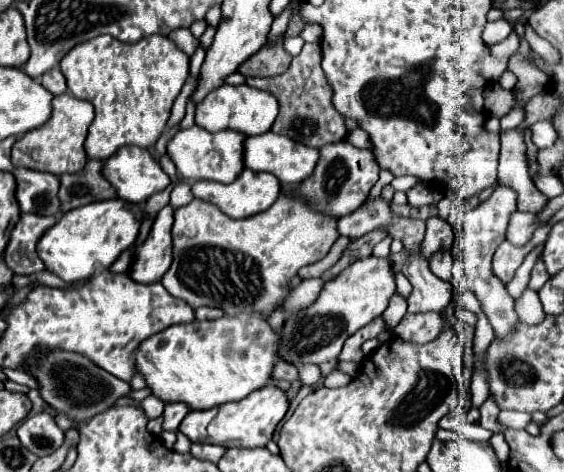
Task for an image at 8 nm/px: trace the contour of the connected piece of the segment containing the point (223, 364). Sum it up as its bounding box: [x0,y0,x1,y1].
[135,315,277,411]

